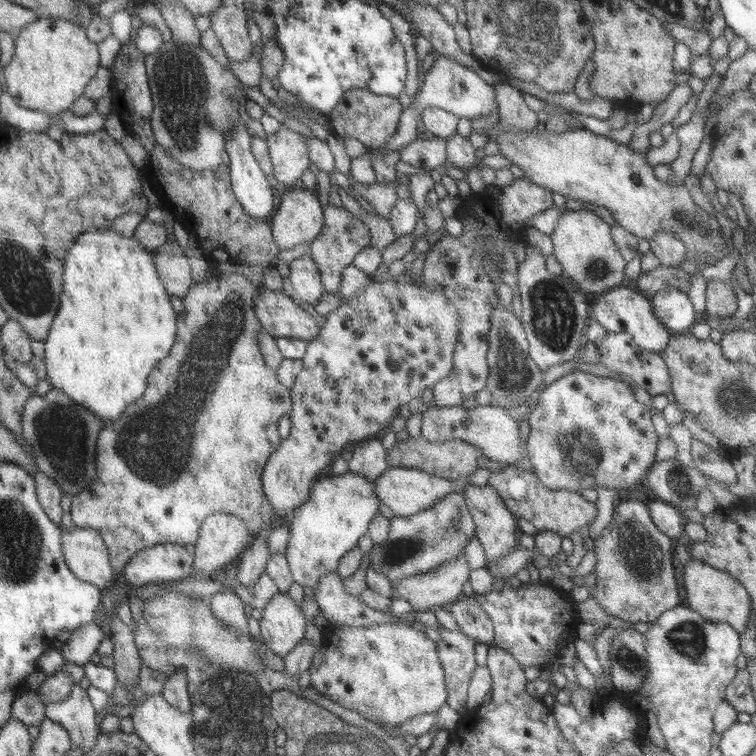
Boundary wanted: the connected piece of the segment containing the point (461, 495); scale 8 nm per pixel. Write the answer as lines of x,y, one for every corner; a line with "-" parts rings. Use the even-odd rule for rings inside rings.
465,492
450,493
426,511
418,512
406,518
393,517
390,520
389,538
383,544
375,545
372,548
367,568
374,568
377,572
382,572
391,583
402,578
425,574
462,555
465,552
464,548
470,544
470,540
474,540
474,536
476,536
476,521
469,505
467,505

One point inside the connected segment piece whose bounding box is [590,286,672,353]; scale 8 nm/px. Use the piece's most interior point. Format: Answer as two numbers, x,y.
621,310

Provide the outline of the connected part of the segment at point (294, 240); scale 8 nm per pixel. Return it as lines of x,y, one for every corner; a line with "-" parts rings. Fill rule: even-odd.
302,187
287,190
282,194
280,211
272,216
274,241
278,243
280,250
294,248
298,244
312,242
324,230
325,206
318,199
317,189
310,191

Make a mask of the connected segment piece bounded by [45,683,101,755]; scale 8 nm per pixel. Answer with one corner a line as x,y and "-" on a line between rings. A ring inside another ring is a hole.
79,683
72,686
70,696
61,701
48,701
45,714
50,720
62,725
72,738
72,744
80,748
82,754
90,752
100,736
100,726
96,725
98,712
92,705
88,693

